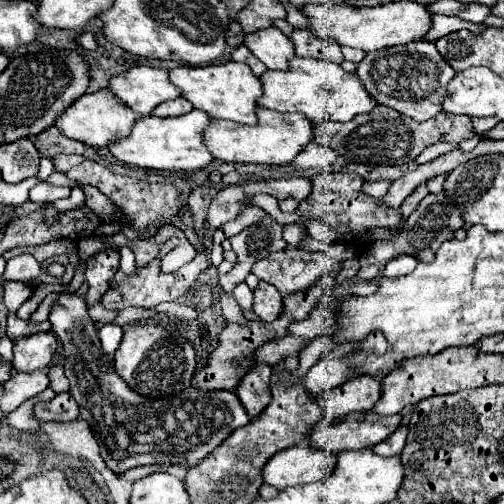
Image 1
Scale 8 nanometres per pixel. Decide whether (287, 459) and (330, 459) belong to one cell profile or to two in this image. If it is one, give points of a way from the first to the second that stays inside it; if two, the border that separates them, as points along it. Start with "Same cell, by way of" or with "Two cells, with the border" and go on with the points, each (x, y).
Same cell, by way of (309, 461)

